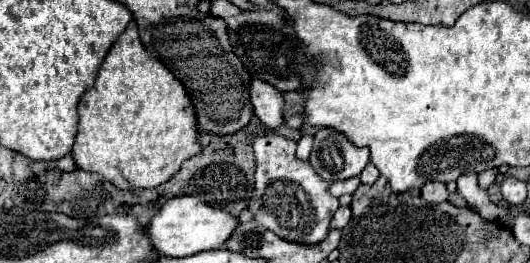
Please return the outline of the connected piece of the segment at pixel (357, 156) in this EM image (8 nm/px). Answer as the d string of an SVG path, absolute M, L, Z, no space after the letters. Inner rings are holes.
M319 128L309 162L321 178L327 182L337 182L359 176L369 162L369 150L357 148L339 130Z

